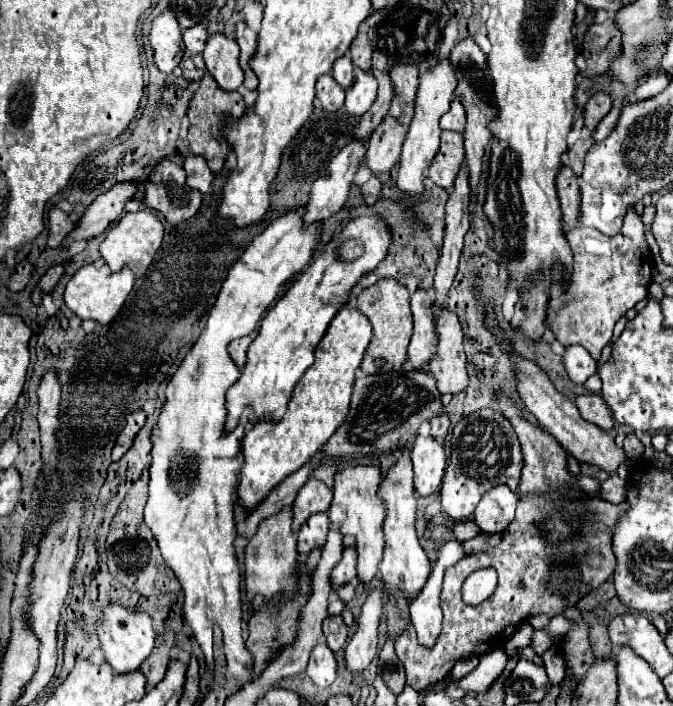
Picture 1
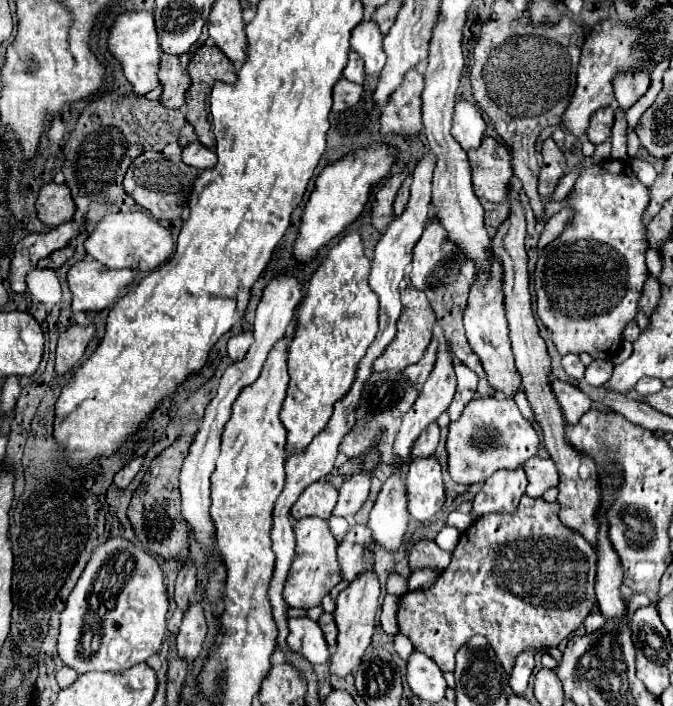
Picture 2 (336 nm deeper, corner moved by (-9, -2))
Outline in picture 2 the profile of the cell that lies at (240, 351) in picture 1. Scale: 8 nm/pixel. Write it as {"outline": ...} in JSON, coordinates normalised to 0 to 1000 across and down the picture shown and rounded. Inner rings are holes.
{"outline":[[[361,470],[361,473],[352,473],[352,476],[343,476],[340,484],[337,484],[337,499],[340,499],[340,507],[346,513],[355,513],[361,510],[361,504],[367,501],[367,496],[373,493],[376,487],[376,476],[373,470]]]}

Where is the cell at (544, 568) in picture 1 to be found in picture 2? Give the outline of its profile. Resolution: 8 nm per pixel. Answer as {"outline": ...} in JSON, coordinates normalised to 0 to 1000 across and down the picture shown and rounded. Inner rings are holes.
{"outline":[[[780,700],[765,731],[724,728],[694,748],[673,779],[670,799],[658,807],[646,830],[632,839],[605,839],[593,847],[593,895],[658,952],[673,952],[682,918],[694,912],[700,901],[715,898],[724,904],[738,935],[756,955],[771,924],[831,915],[878,870],[887,856],[881,839],[884,802],[887,788],[881,773],[866,765],[860,754],[848,754],[848,748],[831,737],[831,714]]]}

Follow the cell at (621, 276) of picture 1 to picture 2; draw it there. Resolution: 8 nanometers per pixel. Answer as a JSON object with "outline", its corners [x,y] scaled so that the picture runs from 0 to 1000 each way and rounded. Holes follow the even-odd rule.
{"outline":[[[896,227],[863,246],[845,289],[854,306],[798,368],[798,445],[819,467],[834,501],[869,499],[881,510],[908,510],[920,499],[929,462],[949,442],[949,419],[964,391],[958,377],[964,346],[955,320],[964,266],[944,249],[935,229]]]}

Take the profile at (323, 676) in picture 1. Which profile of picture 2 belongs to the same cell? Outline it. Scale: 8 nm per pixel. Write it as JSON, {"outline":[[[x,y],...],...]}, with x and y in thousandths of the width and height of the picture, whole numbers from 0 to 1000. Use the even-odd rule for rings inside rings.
{"outline":[[[456,873],[429,878],[429,915],[450,926],[462,941],[483,941],[492,932],[489,915],[474,884]]]}

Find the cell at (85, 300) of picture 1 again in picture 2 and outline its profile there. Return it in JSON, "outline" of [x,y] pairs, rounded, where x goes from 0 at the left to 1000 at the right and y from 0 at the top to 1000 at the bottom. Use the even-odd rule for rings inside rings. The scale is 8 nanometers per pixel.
{"outline":[[[144,368],[111,371],[100,385],[108,442],[150,442],[198,402],[198,382],[162,382]]]}

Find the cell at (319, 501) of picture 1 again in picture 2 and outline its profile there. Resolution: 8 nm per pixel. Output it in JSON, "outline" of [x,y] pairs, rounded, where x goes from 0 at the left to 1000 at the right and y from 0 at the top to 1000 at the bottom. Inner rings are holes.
{"outline":[[[468,683],[435,714],[432,731],[435,737],[447,737],[456,731],[474,731],[486,737],[495,728],[498,714],[501,714],[501,694],[489,683]]]}

